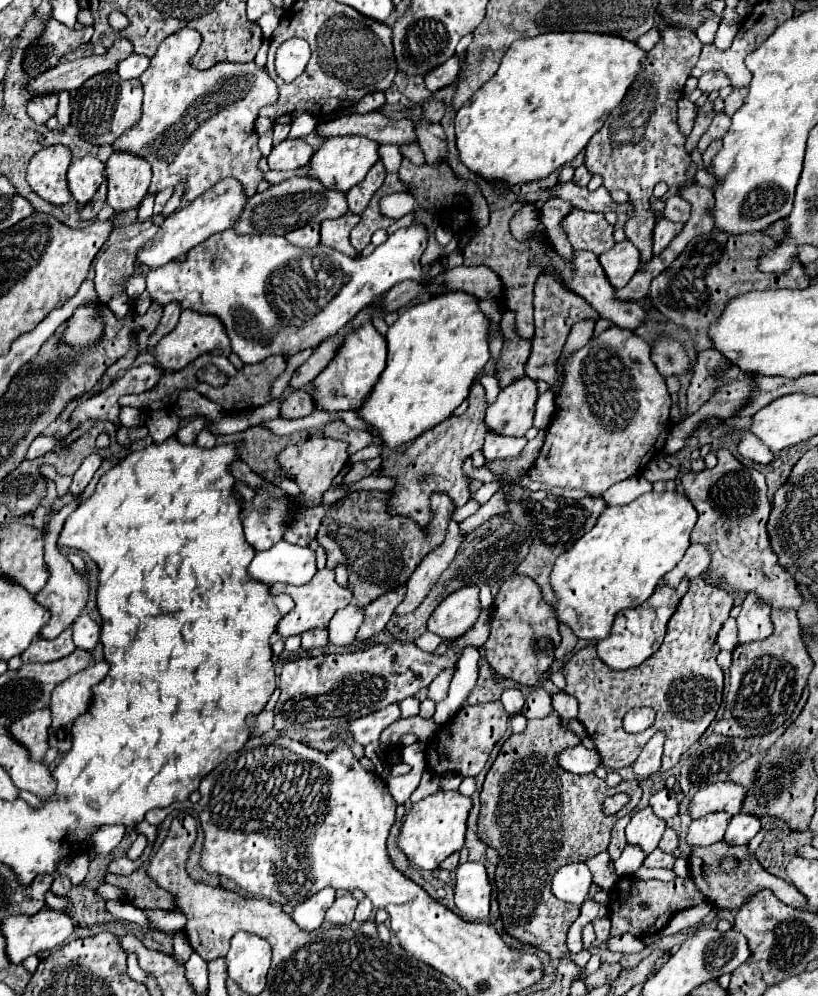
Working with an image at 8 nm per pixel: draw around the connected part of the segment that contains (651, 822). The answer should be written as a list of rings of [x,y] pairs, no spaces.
[[[646,806],[644,810],[632,814],[630,824],[626,826],[626,840],[628,844],[642,846],[642,850],[650,854],[658,846],[664,830],[666,822],[662,818],[656,818],[656,814],[652,814],[652,808]]]

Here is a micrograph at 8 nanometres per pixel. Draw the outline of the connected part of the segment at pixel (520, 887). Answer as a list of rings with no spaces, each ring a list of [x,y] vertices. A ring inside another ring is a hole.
[[[550,712],[546,718],[528,720],[528,726],[522,734],[512,734],[504,742],[492,768],[488,770],[488,776],[480,792],[482,808],[478,820],[478,838],[490,848],[494,848],[500,856],[500,862],[496,864],[496,886],[498,886],[500,918],[506,932],[512,938],[546,952],[552,958],[558,960],[570,958],[582,968],[592,954],[588,950],[572,954],[566,948],[566,932],[570,924],[578,918],[580,906],[560,902],[550,890],[550,880],[552,874],[560,870],[560,866],[566,866],[568,862],[586,862],[588,858],[608,850],[612,826],[616,824],[618,818],[632,814],[632,810],[642,798],[642,788],[638,780],[624,780],[616,788],[610,788],[596,774],[582,776],[582,774],[566,774],[566,770],[560,770],[560,766],[556,766],[556,754],[560,754],[560,750],[566,750],[568,746],[578,746],[578,744],[580,738],[572,730],[564,728],[560,724],[560,716],[556,716],[554,712]],[[620,792],[628,794],[630,802],[618,814],[604,814],[602,810],[604,798]]]

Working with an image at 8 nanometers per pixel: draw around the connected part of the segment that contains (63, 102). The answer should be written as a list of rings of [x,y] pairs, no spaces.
[[[64,92],[64,94],[58,94],[58,98],[60,98],[60,102],[58,102],[56,116],[58,116],[60,128],[64,128],[70,122],[70,94]]]

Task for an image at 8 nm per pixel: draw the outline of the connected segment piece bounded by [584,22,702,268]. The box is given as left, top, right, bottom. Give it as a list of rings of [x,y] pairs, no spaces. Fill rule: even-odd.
[[[658,22],[658,30],[662,38],[648,52],[644,70],[638,74],[620,106],[606,118],[600,134],[590,140],[584,158],[588,172],[600,174],[610,193],[623,190],[630,194],[634,216],[624,224],[624,230],[626,238],[640,250],[640,268],[652,260],[652,230],[658,220],[650,208],[652,188],[658,182],[676,188],[686,186],[686,172],[692,158],[684,150],[686,136],[680,132],[678,124],[678,100],[684,94],[684,84],[702,50],[702,42],[690,30],[674,28],[666,22]]]

